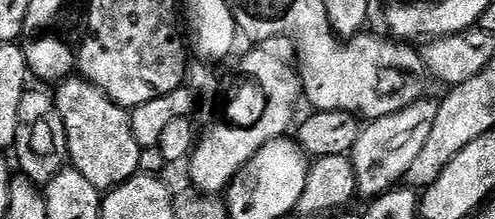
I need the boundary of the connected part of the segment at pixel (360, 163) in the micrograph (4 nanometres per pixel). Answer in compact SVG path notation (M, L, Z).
M416 98L412 104L404 109L398 110L388 117L380 117L363 127L359 140L350 153L355 178L357 178L357 193L360 196L364 195L368 200L375 199L384 195L385 192L391 191L405 177L406 170L410 168L410 164L414 162L420 150L424 148L424 143L434 128L434 118L438 118L439 109L439 103L435 99L432 101Z

